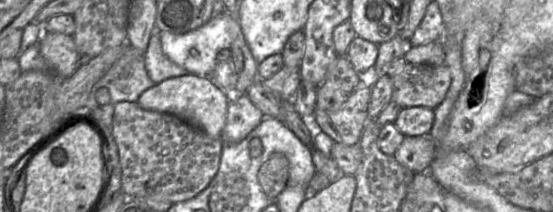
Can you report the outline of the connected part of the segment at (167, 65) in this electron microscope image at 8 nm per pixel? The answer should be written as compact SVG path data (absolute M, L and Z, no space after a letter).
M154 30L144 54L144 62L150 79L158 84L166 79L189 74L171 61L162 51L160 31Z

